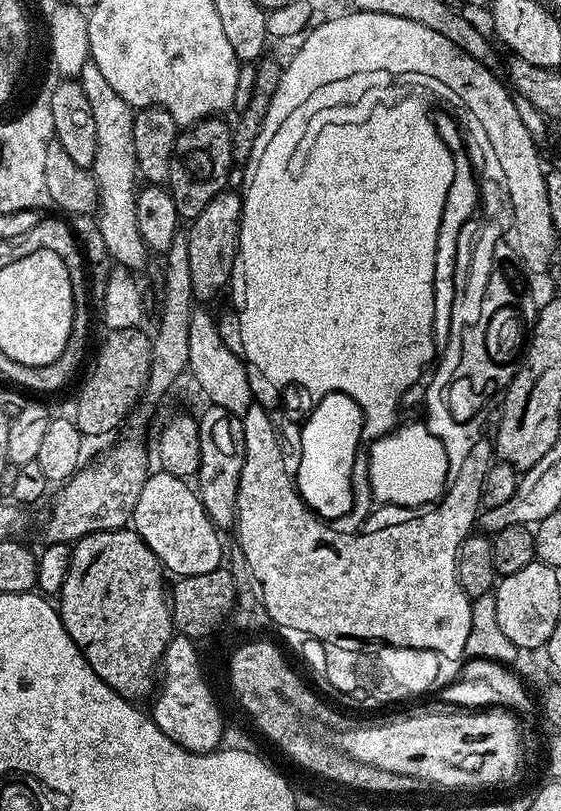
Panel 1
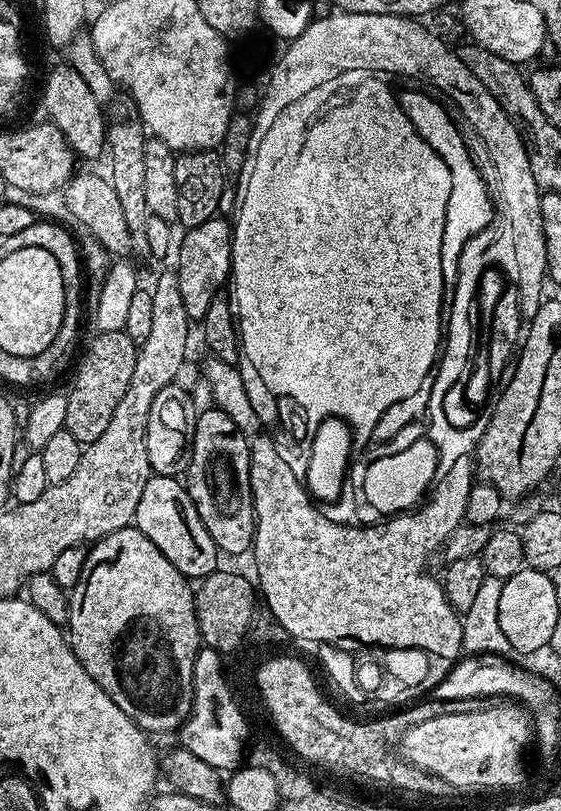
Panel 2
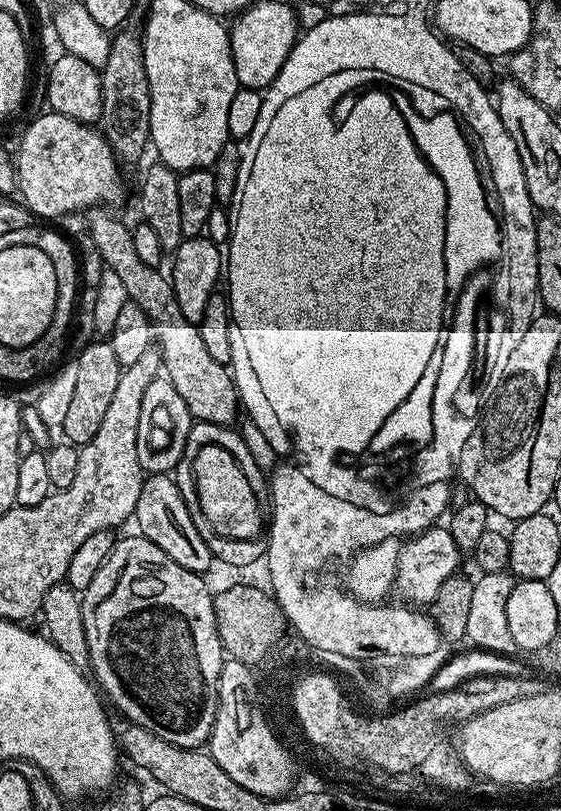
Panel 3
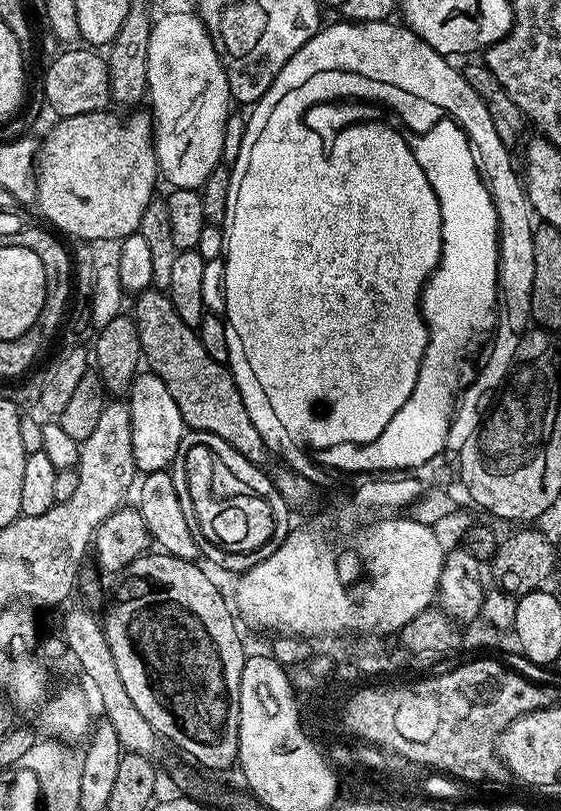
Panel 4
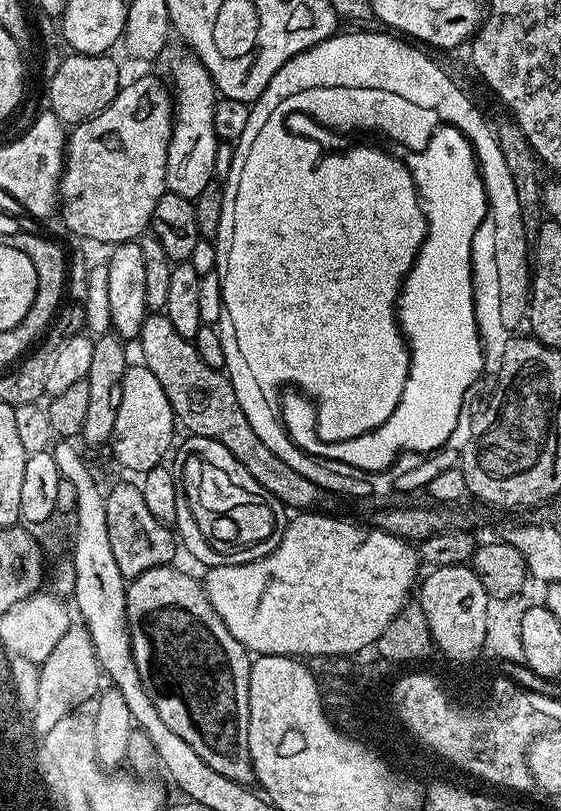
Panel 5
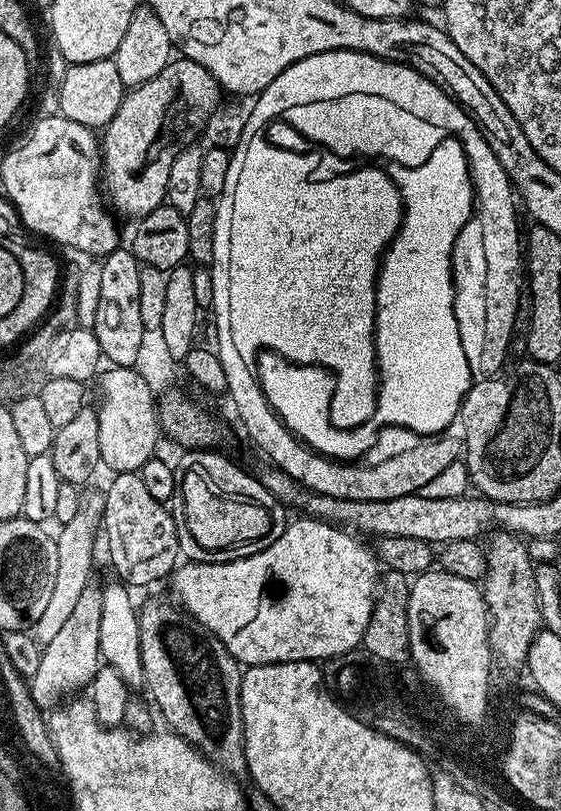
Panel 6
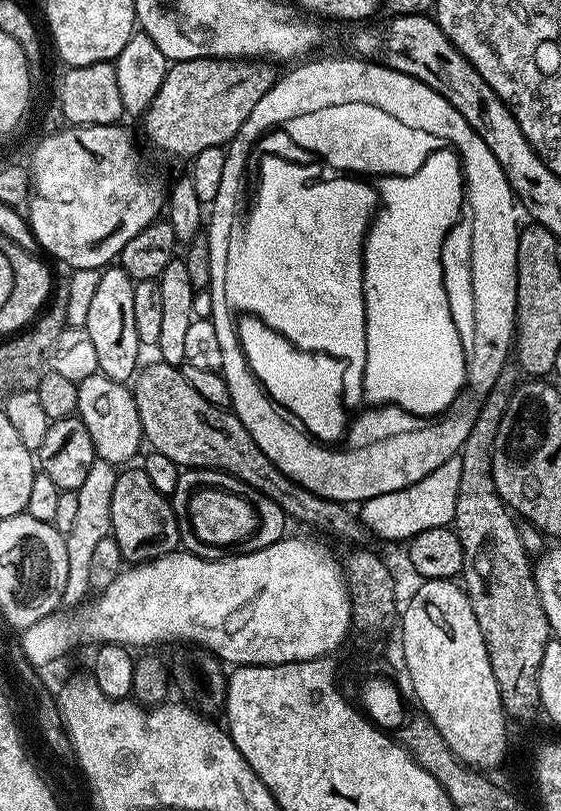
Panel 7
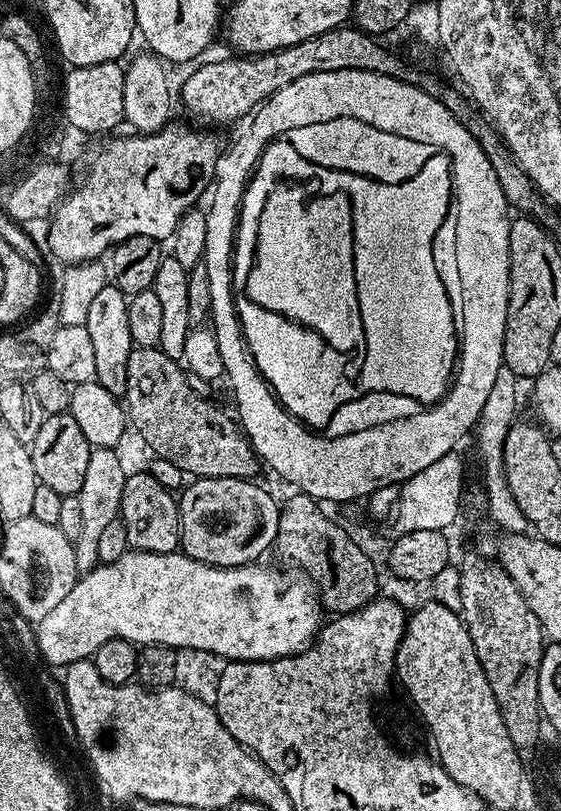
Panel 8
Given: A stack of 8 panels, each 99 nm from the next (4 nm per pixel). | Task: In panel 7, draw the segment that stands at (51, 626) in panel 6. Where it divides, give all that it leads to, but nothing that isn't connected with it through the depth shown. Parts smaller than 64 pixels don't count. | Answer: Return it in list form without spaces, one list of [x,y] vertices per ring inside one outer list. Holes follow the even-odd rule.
[[[96,459],[91,464],[90,471],[86,474],[82,486],[76,490],[78,494],[77,517],[74,520],[73,530],[65,535],[68,550],[68,577],[61,601],[65,607],[76,608],[80,606],[91,591],[89,586],[91,557],[99,539],[111,533],[110,505],[117,475],[115,465]]]

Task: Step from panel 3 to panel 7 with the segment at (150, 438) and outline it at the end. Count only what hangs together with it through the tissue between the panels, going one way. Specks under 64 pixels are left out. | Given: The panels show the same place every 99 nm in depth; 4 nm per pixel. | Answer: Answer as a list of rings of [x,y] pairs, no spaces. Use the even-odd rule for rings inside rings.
[[[100,373],[80,380],[78,386],[77,415],[90,433],[97,459],[115,466],[124,466],[135,461],[132,459],[141,455],[140,446],[145,443],[145,439],[133,389],[127,383],[118,384]]]

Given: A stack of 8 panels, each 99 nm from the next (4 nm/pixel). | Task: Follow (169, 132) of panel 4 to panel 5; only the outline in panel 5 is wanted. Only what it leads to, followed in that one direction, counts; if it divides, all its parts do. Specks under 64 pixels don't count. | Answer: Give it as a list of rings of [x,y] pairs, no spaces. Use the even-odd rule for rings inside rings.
[[[191,54],[180,56],[172,64],[172,80],[170,88],[174,93],[174,120],[170,146],[166,154],[166,182],[168,191],[174,194],[182,194],[182,198],[195,200],[206,186],[213,183],[216,172],[216,100],[218,93],[206,66],[201,60],[197,60]]]

